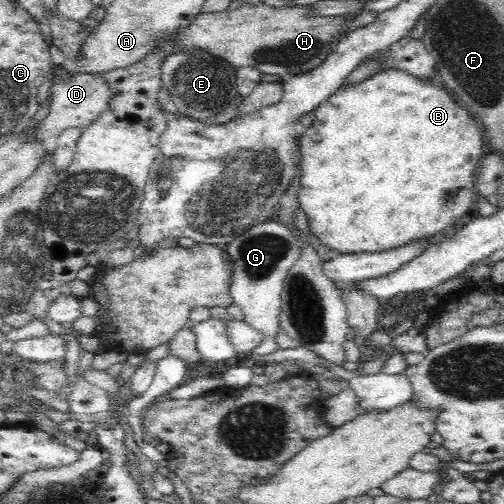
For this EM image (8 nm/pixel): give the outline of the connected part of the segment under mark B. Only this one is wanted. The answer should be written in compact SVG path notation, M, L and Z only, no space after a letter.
M398 69L375 72L361 83L343 86L337 90L315 108L314 116L312 124L302 130L299 138L301 179L297 199L308 219L306 225L308 225L309 235L316 238L326 250L332 250L338 255L391 253L392 250L400 250L404 246L432 240L439 234L448 232L453 228L456 220L466 218L476 207L475 171L484 155L482 152L484 135L480 126L468 115L468 111L460 108L437 80L420 81Z

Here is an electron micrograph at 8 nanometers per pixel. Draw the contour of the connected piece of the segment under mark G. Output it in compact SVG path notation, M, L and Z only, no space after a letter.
M272 218L250 227L245 234L222 247L224 253L228 254L230 266L233 266L228 296L244 312L243 322L260 334L260 341L250 354L270 354L279 349L276 334L281 326L283 283L299 258L299 241L288 234L288 229L282 227L280 221Z

